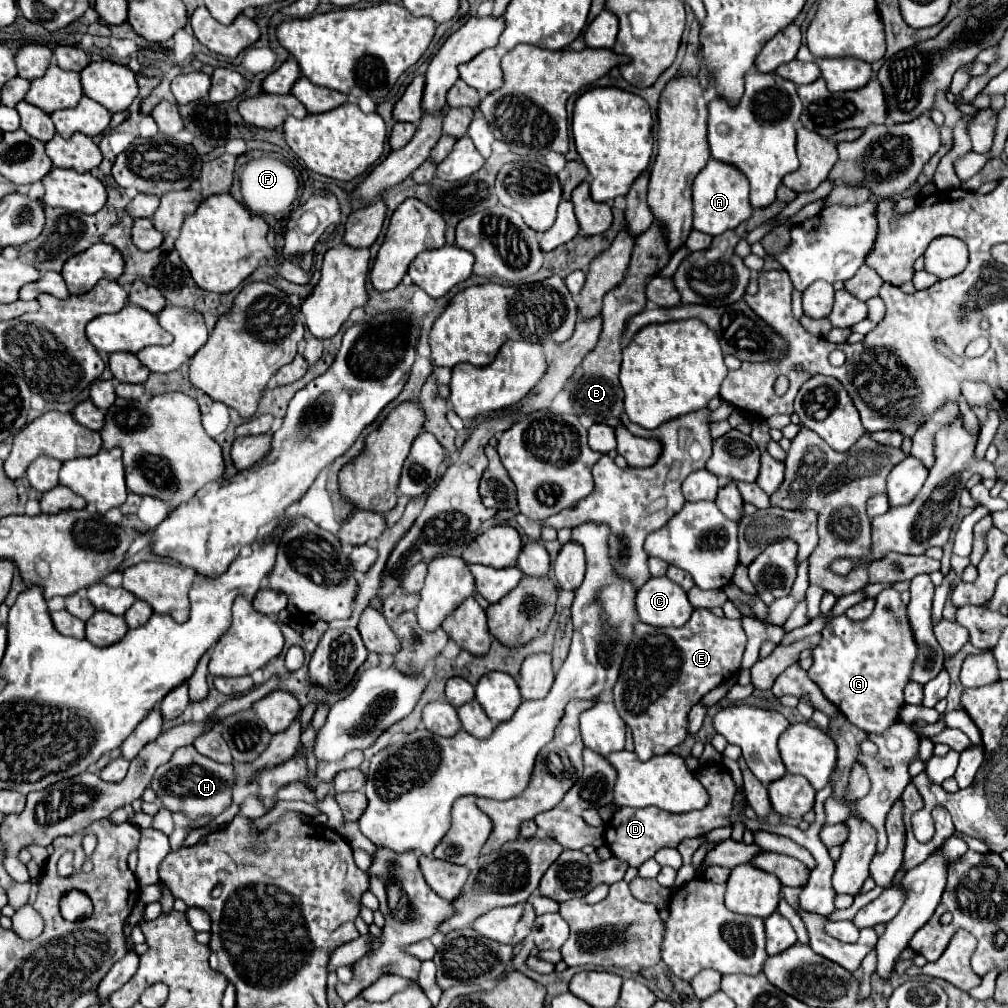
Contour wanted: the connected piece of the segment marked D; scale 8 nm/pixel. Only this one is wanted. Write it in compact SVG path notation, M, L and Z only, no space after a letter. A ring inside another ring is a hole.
M721 763L705 765L697 769L697 779L703 783L703 787L709 791L711 801L705 809L689 811L689 813L667 813L657 807L645 807L645 809L633 809L633 807L619 807L609 823L605 825L605 839L607 845L619 861L625 861L631 867L639 867L643 861L651 859L655 851L661 847L677 847L683 839L701 837L709 833L715 827L729 827L731 825L731 809L733 809L733 797L737 793L735 781L725 769L719 769Z

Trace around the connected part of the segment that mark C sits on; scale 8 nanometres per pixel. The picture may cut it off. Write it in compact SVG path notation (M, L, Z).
M651 577L637 589L637 613L643 623L653 627L683 627L693 613L693 605L675 581Z

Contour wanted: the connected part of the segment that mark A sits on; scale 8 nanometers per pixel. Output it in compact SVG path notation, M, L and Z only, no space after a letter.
M709 161L705 169L699 171L693 183L693 229L707 235L721 235L727 229L735 229L739 223L747 221L753 213L749 205L749 181L733 169L733 165L721 165L721 161Z

